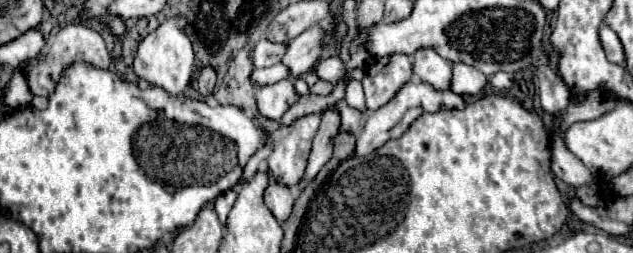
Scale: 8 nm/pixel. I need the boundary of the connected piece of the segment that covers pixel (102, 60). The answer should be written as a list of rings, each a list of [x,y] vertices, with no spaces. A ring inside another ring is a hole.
[[[69,24],[69,26],[61,28],[61,30],[57,30],[57,34],[47,42],[45,52],[35,62],[25,66],[23,74],[25,74],[29,90],[35,96],[49,96],[53,92],[55,84],[59,82],[63,66],[73,64],[73,62],[87,62],[87,64],[93,64],[97,68],[109,68],[111,56],[109,56],[109,50],[105,46],[105,40],[101,38],[99,32],[95,32],[95,30],[87,28],[87,26],[81,26],[81,24]]]

